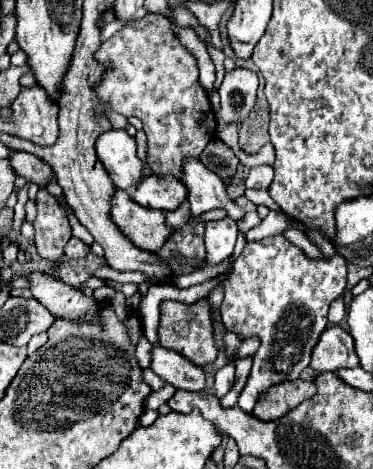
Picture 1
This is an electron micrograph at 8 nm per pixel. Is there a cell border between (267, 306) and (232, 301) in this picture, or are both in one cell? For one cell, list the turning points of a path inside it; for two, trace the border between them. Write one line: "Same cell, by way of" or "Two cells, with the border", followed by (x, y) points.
Same cell, by way of (250, 300)

